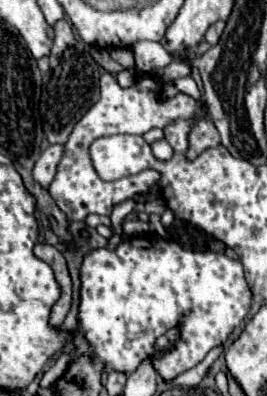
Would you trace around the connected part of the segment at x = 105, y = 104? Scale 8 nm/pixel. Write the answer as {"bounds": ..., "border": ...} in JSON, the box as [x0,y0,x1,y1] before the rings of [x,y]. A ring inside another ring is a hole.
{"bounds":[50,73,220,221],"border":[[[104,73],[100,77],[100,99],[86,111],[86,115],[74,125],[74,131],[70,133],[70,139],[64,145],[64,157],[58,165],[58,173],[50,185],[50,195],[56,201],[56,205],[66,213],[70,221],[84,221],[88,215],[110,215],[112,207],[132,199],[138,193],[148,193],[150,187],[154,187],[160,181],[160,173],[154,169],[146,169],[136,175],[128,175],[116,181],[102,181],[88,157],[88,147],[94,139],[108,135],[110,131],[132,131],[132,133],[146,133],[152,127],[168,127],[172,121],[186,119],[194,121],[192,129],[188,133],[188,149],[186,157],[196,159],[204,149],[218,147],[220,137],[218,129],[212,123],[212,117],[204,105],[200,105],[194,97],[186,93],[176,93],[174,97],[162,97],[160,83],[154,75],[142,75],[138,77],[130,87],[120,87],[116,77],[110,73]]]}

